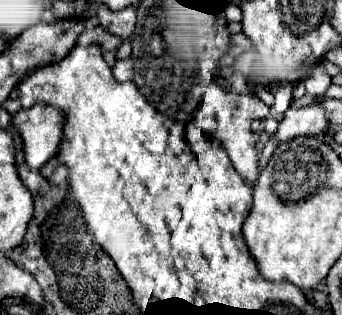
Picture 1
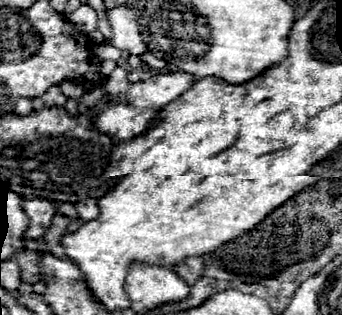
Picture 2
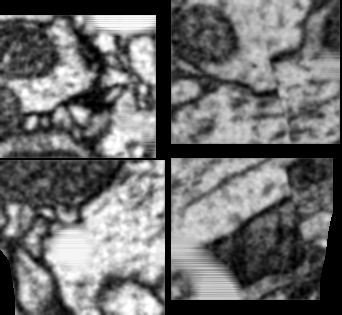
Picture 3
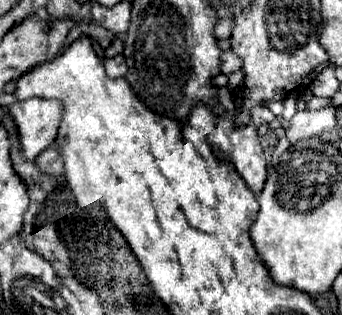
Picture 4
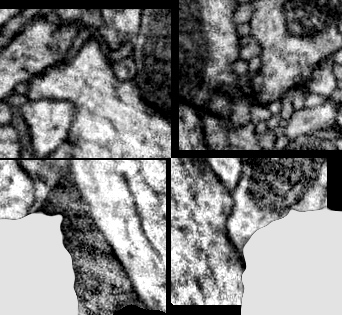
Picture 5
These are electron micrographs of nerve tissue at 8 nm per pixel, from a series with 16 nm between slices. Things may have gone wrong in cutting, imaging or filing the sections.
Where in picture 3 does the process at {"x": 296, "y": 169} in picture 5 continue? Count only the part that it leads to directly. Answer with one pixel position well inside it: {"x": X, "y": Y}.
{"x": 255, "y": 34}

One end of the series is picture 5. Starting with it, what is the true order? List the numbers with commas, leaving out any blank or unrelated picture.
5, 4, 2, 1, 3

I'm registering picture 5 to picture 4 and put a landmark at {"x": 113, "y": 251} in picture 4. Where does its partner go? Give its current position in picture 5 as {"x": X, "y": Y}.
{"x": 98, "y": 259}

